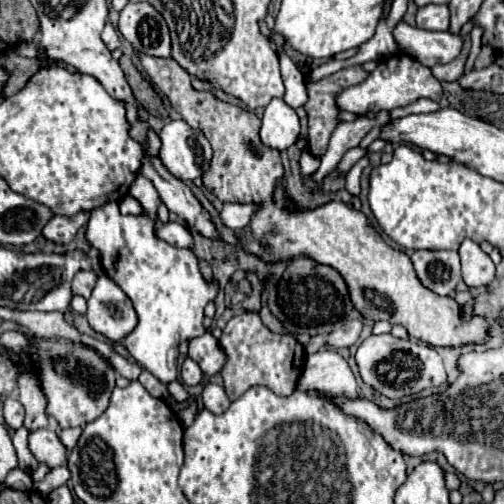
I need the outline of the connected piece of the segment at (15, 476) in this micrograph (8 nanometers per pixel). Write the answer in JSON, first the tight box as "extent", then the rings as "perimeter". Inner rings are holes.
{"extent":[6,468,32,490],"perimeter":[[[14,468],[10,476],[6,476],[6,486],[14,490],[32,490],[32,478],[20,468]]]}

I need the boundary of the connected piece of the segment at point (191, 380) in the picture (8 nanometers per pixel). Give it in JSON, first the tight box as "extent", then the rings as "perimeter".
{"extent":[180,358,202,386],"perimeter":[[[186,358],[184,364],[182,364],[182,368],[180,368],[180,376],[182,376],[182,382],[186,386],[196,386],[202,380],[202,370],[200,370],[200,366],[194,360]]]}

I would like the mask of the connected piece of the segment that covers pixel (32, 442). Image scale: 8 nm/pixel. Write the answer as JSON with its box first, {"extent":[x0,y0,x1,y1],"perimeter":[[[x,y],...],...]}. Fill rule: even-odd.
{"extent":[28,428,66,468],"perimeter":[[[42,428],[42,430],[30,432],[30,436],[28,436],[28,448],[30,448],[32,456],[38,462],[48,464],[50,468],[64,464],[66,448],[62,446],[62,442],[56,436],[56,432],[52,432],[52,430]]]}

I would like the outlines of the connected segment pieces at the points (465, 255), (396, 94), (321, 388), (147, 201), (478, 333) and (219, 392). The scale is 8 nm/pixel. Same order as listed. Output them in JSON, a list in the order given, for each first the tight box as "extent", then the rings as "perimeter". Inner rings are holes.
[{"extent":[460,240,494,286],"perimeter":[[[464,240],[460,244],[460,262],[462,262],[462,278],[468,286],[486,286],[494,278],[494,262],[480,246],[472,240]]]},{"extent":[338,54,442,114],"perimeter":[[[394,54],[378,64],[374,72],[368,74],[368,78],[362,84],[350,86],[340,92],[338,96],[338,106],[342,110],[354,112],[354,114],[370,114],[370,112],[380,112],[380,110],[392,110],[400,106],[408,106],[420,98],[430,98],[434,102],[440,102],[442,98],[442,84],[432,76],[430,68],[418,64],[414,58],[406,54]]]},{"extent":[296,350,362,400],"perimeter":[[[322,350],[310,354],[298,376],[296,388],[302,392],[324,392],[328,396],[344,396],[350,400],[362,398],[352,370],[346,360],[334,350]]]},{"extent":[86,176,218,384],"perimeter":[[[138,176],[136,182],[132,184],[130,188],[130,196],[134,196],[140,204],[142,204],[142,214],[138,216],[124,216],[120,214],[118,210],[118,204],[116,202],[108,202],[100,208],[94,208],[90,212],[90,220],[86,224],[86,240],[92,248],[96,248],[100,252],[100,264],[102,264],[102,270],[106,276],[110,276],[122,290],[124,294],[132,300],[134,304],[134,310],[138,314],[138,324],[136,328],[122,340],[126,350],[148,370],[152,372],[160,382],[168,384],[176,378],[176,372],[178,372],[178,366],[176,366],[176,360],[178,360],[178,344],[180,344],[180,338],[194,338],[194,336],[202,336],[206,330],[202,326],[202,320],[204,320],[204,306],[208,302],[212,302],[218,294],[218,282],[216,280],[206,280],[200,272],[200,260],[194,252],[190,250],[180,250],[180,248],[174,248],[170,244],[166,244],[164,240],[160,240],[156,236],[156,222],[158,222],[158,216],[156,216],[156,210],[158,206],[162,204],[156,188],[152,186],[152,182],[146,178],[146,176]]]},{"extent":[138,54,492,348],"perimeter":[[[146,54],[138,56],[150,80],[168,96],[182,118],[192,128],[200,128],[210,140],[214,160],[210,172],[202,176],[204,186],[222,202],[254,202],[262,206],[254,220],[242,230],[244,250],[258,254],[266,262],[308,254],[316,262],[336,268],[350,288],[354,308],[366,320],[388,320],[390,324],[402,324],[412,338],[418,338],[430,346],[456,348],[464,344],[484,344],[492,338],[490,322],[484,316],[464,316],[462,306],[454,298],[438,296],[422,286],[408,254],[388,246],[384,238],[366,222],[364,212],[354,210],[344,202],[330,202],[316,210],[302,212],[284,208],[284,192],[280,188],[284,168],[280,152],[266,148],[258,140],[260,118],[256,118],[256,114],[224,104],[210,92],[194,90],[190,86],[190,74],[172,58],[154,58]]]},{"extent":[202,384,230,414],"perimeter":[[[208,384],[204,388],[202,402],[204,402],[204,408],[210,410],[212,414],[222,414],[230,406],[230,398],[226,396],[224,388],[218,384]]]}]

